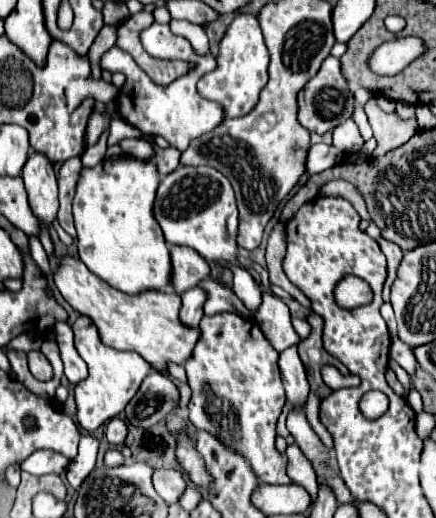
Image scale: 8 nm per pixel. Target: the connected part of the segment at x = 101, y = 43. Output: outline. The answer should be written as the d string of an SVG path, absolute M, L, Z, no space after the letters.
M104 26L100 30L100 34L96 36L90 52L88 52L88 58L90 58L91 64L91 76L94 79L100 79L102 77L102 70L100 67L100 60L104 52L108 52L112 46L116 43L116 26Z

